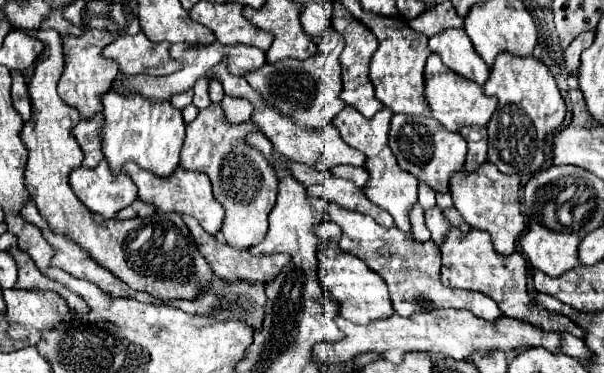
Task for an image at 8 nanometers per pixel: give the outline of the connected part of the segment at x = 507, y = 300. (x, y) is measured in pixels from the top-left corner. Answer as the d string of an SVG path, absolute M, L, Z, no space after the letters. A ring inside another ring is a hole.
M450 228L450 232L446 234L446 238L440 244L440 252L442 252L442 268L440 268L442 284L452 286L452 288L482 292L498 304L502 314L530 322L542 330L570 332L578 338L584 338L586 332L580 326L576 326L574 322L570 322L570 318L546 312L542 306L538 306L530 298L528 288L526 288L526 260L524 260L524 256L520 252L514 252L510 256L498 254L492 246L490 234L486 234L482 230L470 230L464 234L458 228Z

